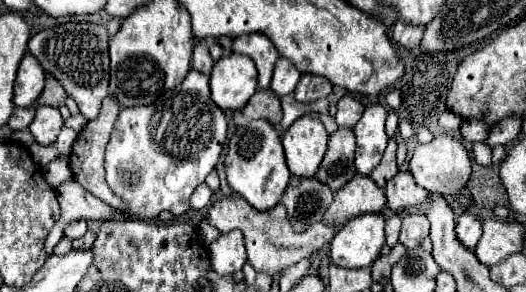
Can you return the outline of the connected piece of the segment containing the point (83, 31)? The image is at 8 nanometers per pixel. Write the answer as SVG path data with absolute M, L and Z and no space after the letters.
M62 23L36 33L28 41L28 49L40 61L42 69L52 73L64 85L66 93L78 103L80 113L88 121L94 119L100 111L104 97L108 95L110 81L106 27L98 23Z

